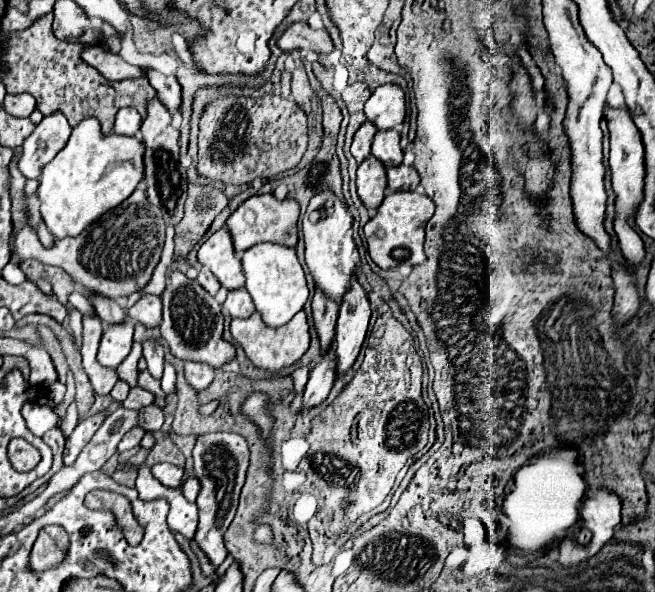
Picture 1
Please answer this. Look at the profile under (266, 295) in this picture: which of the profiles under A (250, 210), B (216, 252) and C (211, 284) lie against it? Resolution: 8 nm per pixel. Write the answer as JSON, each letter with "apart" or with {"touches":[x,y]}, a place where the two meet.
{"A":{"touches":[266,242]},"B":{"touches":[242,270]},"C":"apart"}

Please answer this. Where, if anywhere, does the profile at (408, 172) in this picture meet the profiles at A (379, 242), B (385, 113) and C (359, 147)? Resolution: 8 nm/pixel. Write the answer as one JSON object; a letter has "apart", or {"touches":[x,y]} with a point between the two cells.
{"A":{"touches":[399,189]},"B":"apart","C":"apart"}

